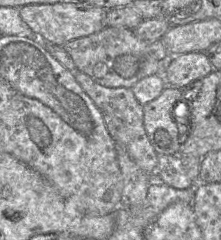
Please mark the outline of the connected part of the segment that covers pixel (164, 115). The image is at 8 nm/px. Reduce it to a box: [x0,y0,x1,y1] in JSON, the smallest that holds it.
[143,85,183,154]

